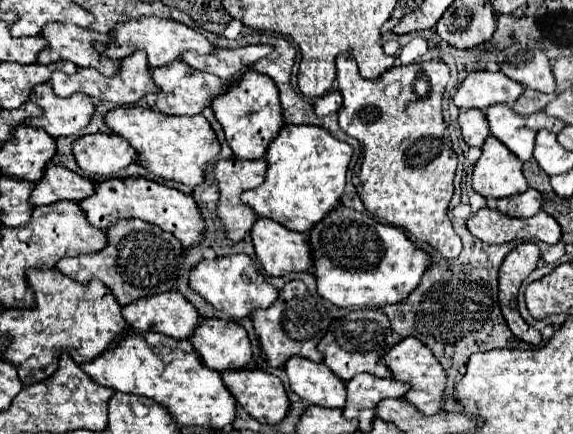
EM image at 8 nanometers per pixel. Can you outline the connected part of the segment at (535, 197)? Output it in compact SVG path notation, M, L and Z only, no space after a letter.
M528 189L526 193L498 199L498 211L520 219L534 217L540 211L540 205L542 205L542 195L536 189Z

